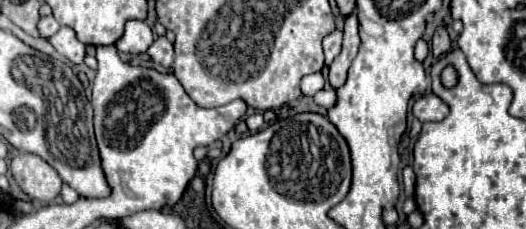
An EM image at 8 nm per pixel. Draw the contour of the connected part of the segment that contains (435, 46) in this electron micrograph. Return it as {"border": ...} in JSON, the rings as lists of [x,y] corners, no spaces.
{"border":[[[437,26],[435,34],[433,34],[433,42],[431,42],[431,54],[439,58],[441,54],[445,54],[449,50],[449,46],[451,46],[451,38],[449,38],[447,28],[445,26]]]}

